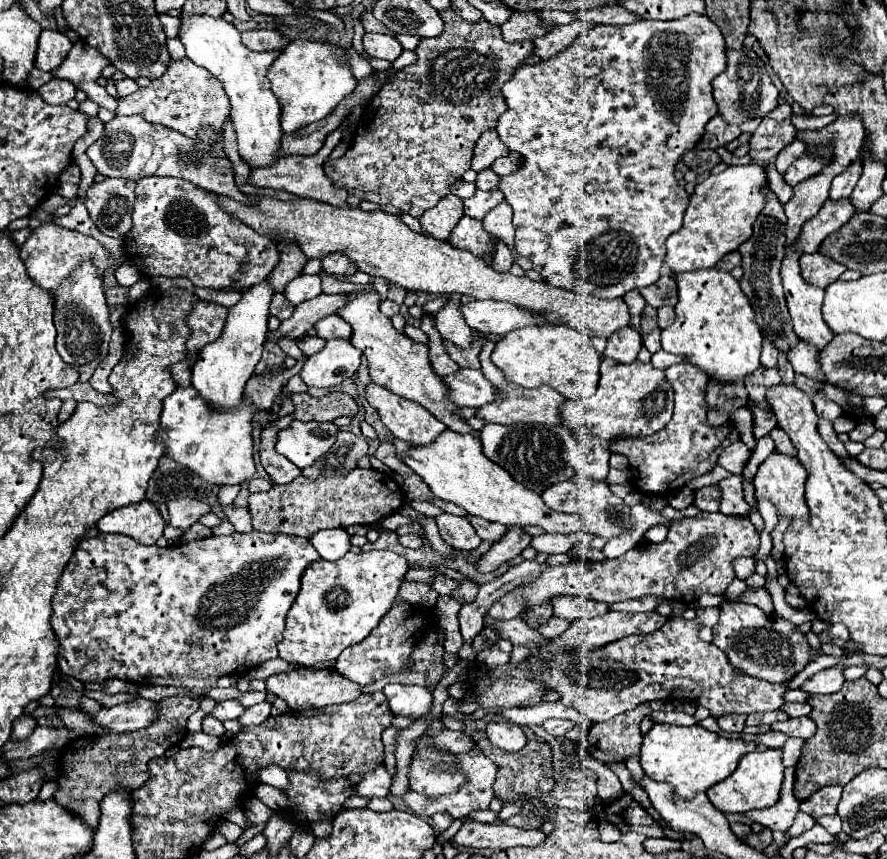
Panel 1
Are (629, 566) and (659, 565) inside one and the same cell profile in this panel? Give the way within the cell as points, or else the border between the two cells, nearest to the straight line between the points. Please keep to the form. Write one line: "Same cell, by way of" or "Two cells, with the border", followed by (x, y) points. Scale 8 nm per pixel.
Same cell, by way of (644, 567)

